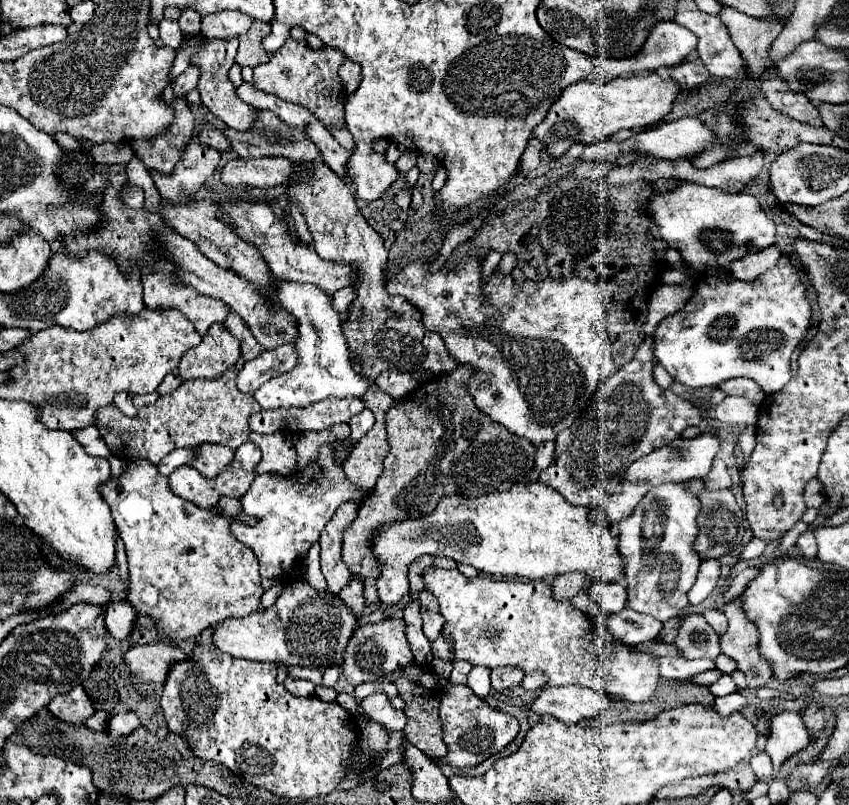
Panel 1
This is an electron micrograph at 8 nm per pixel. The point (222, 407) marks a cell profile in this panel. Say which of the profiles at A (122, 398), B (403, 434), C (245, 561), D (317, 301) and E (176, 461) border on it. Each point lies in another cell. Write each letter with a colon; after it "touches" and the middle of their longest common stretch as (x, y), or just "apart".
A: touches (124, 413)
B: apart
C: touches (142, 458)
D: touches (257, 402)
E: touches (173, 450)

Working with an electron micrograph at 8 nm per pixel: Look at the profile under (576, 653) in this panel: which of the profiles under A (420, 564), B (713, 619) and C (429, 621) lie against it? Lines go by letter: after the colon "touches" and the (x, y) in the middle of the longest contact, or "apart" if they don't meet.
A: touches (434, 566)
B: apart
C: touches (442, 618)

